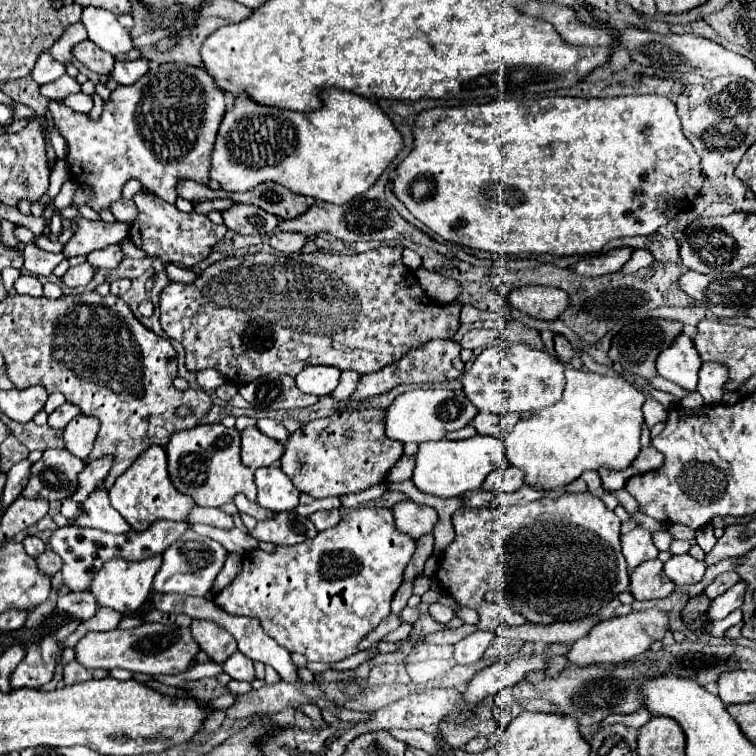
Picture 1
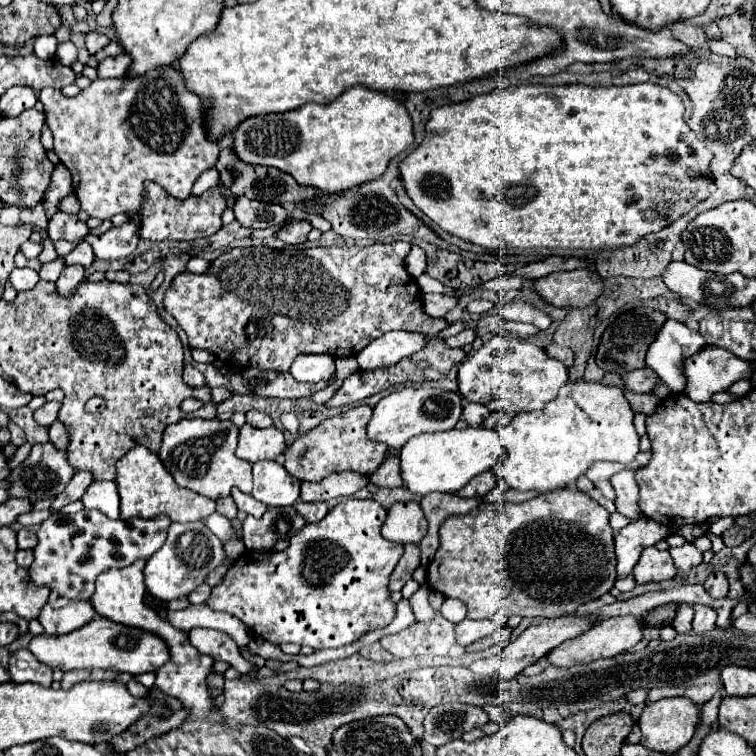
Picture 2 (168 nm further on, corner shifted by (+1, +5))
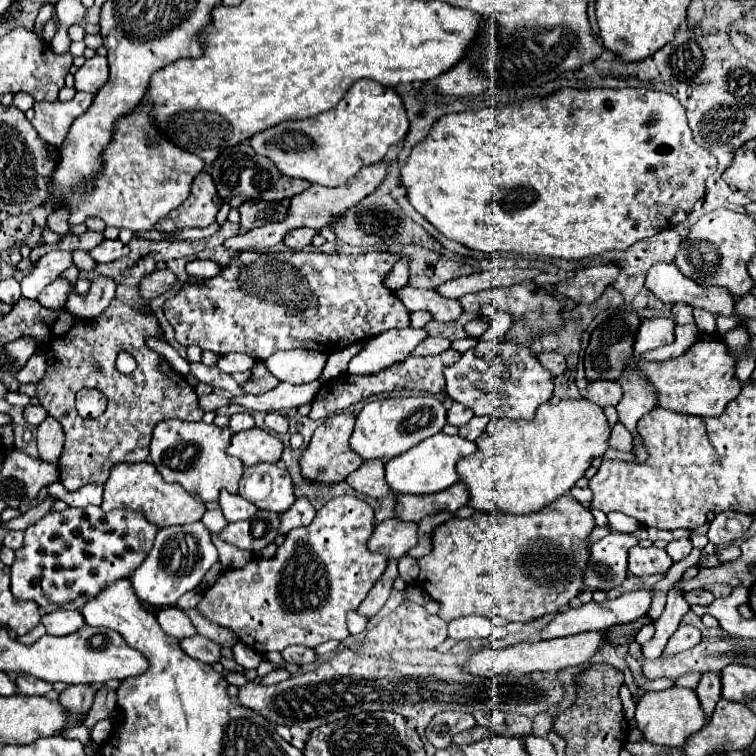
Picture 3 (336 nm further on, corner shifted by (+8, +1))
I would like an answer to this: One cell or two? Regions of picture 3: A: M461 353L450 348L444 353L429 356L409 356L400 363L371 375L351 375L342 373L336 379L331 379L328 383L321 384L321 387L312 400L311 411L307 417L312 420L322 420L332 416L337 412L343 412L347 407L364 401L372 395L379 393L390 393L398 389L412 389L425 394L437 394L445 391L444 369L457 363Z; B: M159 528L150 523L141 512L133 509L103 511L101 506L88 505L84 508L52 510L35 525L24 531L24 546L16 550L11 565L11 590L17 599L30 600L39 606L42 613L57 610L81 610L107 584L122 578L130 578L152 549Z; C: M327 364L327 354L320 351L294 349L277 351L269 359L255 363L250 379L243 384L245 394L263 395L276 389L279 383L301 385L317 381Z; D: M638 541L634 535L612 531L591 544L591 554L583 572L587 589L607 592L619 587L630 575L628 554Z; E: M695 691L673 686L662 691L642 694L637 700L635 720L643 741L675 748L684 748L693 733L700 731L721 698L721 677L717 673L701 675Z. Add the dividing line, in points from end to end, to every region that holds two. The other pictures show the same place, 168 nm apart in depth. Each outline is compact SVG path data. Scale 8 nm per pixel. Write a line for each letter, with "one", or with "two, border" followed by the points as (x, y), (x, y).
A: one
B: one
C: two, border (263, 361), (267, 369), (280, 382)
D: one
E: two, border (695, 691), (698, 702), (707, 718)

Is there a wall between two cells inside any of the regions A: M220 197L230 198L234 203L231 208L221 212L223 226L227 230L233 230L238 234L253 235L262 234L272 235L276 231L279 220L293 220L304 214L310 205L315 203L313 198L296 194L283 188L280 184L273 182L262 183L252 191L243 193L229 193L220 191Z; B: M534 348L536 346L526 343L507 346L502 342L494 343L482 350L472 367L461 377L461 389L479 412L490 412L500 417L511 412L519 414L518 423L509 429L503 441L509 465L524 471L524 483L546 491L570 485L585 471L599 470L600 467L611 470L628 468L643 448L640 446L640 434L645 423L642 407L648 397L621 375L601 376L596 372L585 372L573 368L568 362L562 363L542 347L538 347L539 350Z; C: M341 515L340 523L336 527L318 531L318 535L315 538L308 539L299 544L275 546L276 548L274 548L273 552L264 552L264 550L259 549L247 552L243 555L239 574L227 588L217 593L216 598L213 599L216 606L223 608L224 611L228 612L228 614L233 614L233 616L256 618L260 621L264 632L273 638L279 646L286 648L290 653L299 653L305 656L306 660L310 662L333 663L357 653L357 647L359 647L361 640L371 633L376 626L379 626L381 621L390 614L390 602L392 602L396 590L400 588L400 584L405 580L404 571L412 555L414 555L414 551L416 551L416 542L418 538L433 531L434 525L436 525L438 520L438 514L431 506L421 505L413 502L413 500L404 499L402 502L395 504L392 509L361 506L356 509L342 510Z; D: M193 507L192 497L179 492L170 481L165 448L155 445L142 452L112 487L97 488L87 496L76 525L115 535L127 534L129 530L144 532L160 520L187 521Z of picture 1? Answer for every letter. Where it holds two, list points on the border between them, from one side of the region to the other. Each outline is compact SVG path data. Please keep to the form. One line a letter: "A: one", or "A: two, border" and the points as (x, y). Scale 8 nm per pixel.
A: two, border (234, 203), (253, 203), (279, 219)
B: two, border (564, 363), (565, 383), (559, 399), (547, 406), (524, 411), (519, 415)
C: two, border (392, 509), (395, 525), (416, 540)
D: two, border (107, 489), (107, 496), (111, 505), (131, 529)

